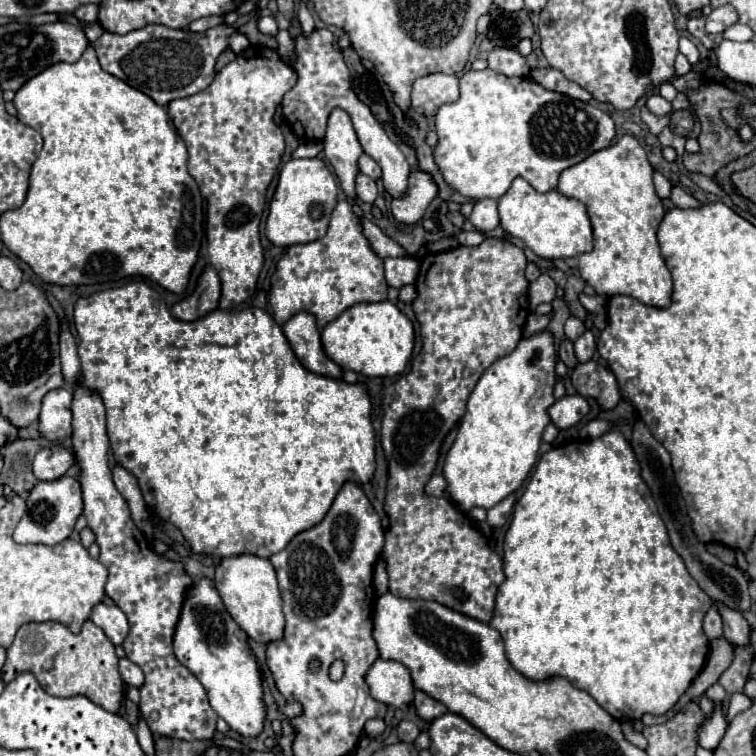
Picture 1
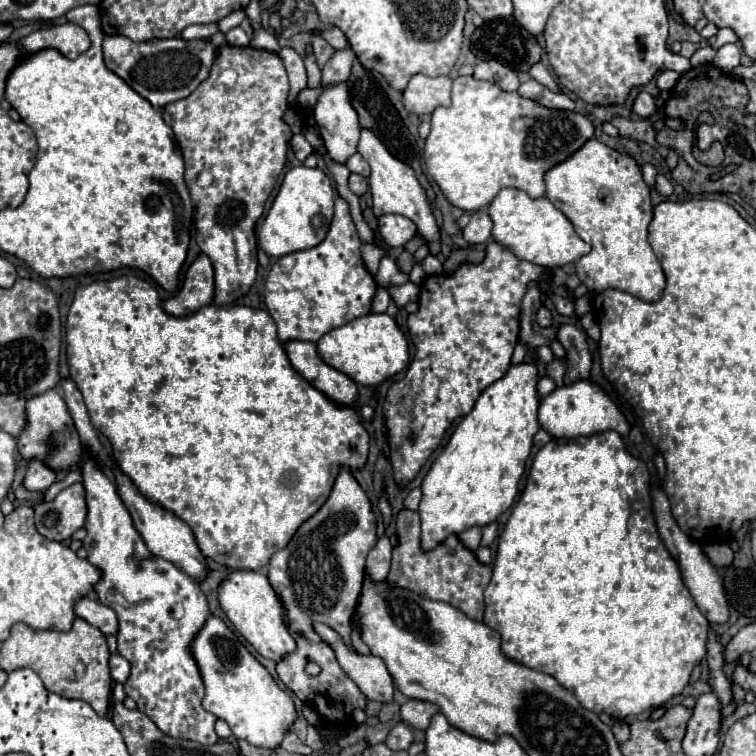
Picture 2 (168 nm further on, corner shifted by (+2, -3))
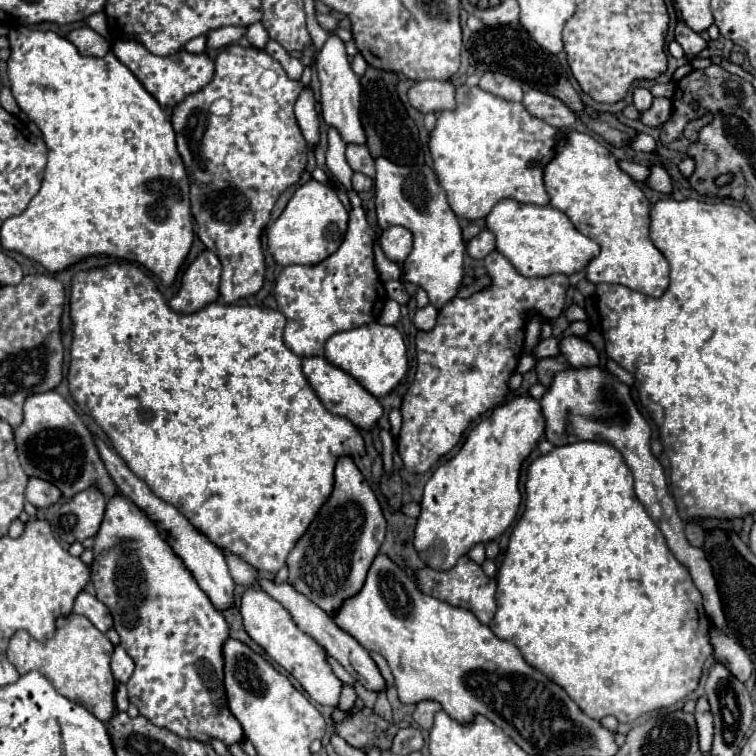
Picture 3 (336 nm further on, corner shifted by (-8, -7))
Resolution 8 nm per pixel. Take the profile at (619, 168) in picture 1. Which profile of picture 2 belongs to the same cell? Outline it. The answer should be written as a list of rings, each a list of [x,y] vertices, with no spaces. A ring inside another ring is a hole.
[[[592,139],[568,161],[552,167],[544,175],[544,181],[546,197],[572,221],[576,233],[592,247],[588,255],[576,261],[576,275],[588,291],[600,295],[606,289],[618,289],[648,303],[660,301],[666,277],[648,243],[648,225],[654,207],[636,159]]]

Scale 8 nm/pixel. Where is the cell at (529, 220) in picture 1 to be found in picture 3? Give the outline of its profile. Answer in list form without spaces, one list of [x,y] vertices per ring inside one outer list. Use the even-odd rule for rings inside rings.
[[[504,199],[488,213],[486,229],[496,237],[496,251],[502,253],[524,277],[548,277],[554,273],[574,275],[600,253],[596,241],[576,231],[570,219],[550,205],[538,207]]]

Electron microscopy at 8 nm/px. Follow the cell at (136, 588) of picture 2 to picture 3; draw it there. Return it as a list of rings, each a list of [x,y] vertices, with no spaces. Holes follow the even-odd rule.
[[[118,493],[118,497],[112,497],[106,505],[106,515],[104,515],[104,521],[100,525],[100,531],[98,535],[94,537],[94,561],[90,565],[90,579],[96,587],[96,597],[110,609],[112,613],[112,619],[114,619],[114,629],[118,631],[120,635],[120,645],[126,649],[126,653],[132,657],[136,669],[132,673],[132,677],[128,679],[128,697],[130,697],[130,703],[138,707],[140,715],[146,717],[150,723],[158,725],[158,727],[164,727],[180,737],[188,737],[188,739],[198,739],[198,741],[204,741],[208,743],[210,737],[216,737],[220,741],[224,741],[228,747],[234,745],[234,743],[240,743],[244,739],[244,731],[242,731],[242,725],[238,723],[238,719],[232,715],[232,711],[228,709],[228,699],[226,699],[226,689],[224,689],[224,655],[222,655],[222,645],[224,641],[230,637],[228,635],[228,623],[224,619],[224,615],[220,611],[214,609],[212,601],[208,599],[208,595],[200,589],[200,585],[196,583],[196,579],[192,577],[192,573],[186,569],[184,561],[172,551],[172,547],[168,545],[166,537],[158,531],[158,527],[146,517],[144,511],[140,511],[130,499],[122,497]]]

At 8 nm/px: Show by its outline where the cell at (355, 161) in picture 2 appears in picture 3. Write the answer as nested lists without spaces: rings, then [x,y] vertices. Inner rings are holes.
[[[346,145],[346,161],[354,171],[360,171],[368,177],[374,177],[374,159],[368,153],[366,145]]]

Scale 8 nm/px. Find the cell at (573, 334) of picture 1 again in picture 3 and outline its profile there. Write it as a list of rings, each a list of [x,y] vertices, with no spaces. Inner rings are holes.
[[[562,337],[558,343],[560,355],[564,355],[568,359],[570,365],[598,365],[598,353],[596,349],[580,339],[580,337]]]

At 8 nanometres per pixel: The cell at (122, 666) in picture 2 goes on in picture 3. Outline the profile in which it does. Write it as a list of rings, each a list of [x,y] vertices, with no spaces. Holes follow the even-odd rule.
[[[116,645],[114,653],[112,653],[112,675],[114,675],[114,679],[120,683],[126,683],[130,679],[132,671],[134,671],[134,661],[130,659],[130,655],[120,645]]]

